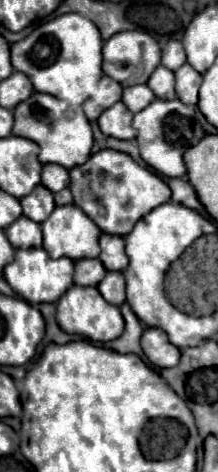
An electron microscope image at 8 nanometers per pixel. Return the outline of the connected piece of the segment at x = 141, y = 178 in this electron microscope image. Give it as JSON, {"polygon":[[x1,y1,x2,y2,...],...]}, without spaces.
{"polygon":[[100,150,92,154,88,162,74,166,70,170,70,190,74,204,80,206,102,232,116,236,126,236,146,212,170,200,170,188,160,176,118,150]]}

